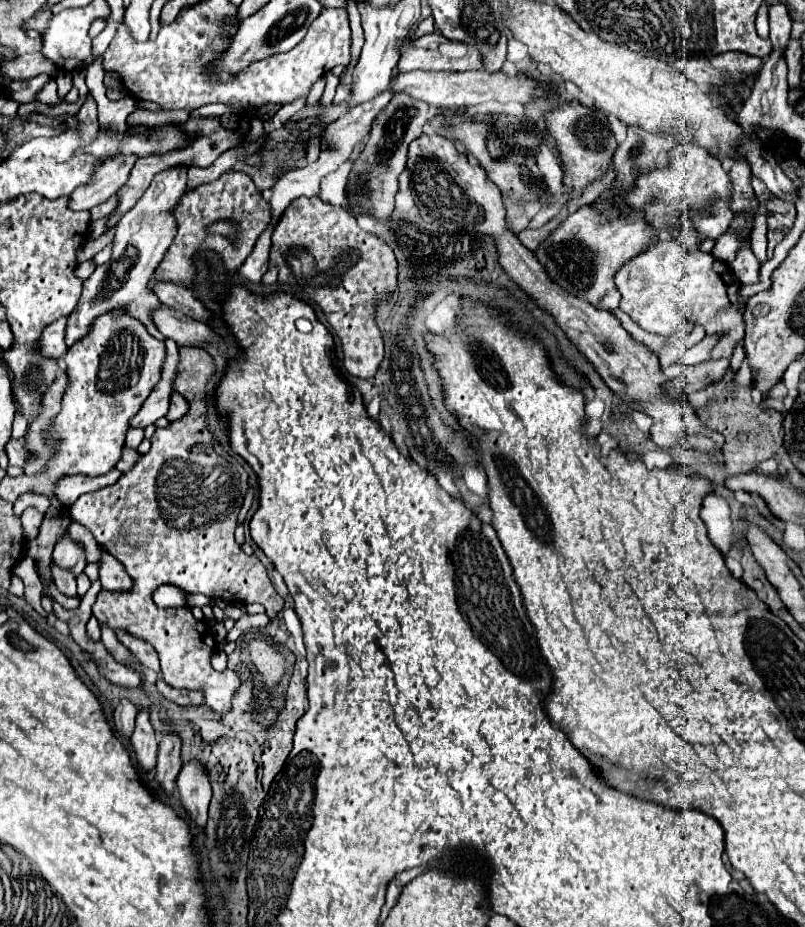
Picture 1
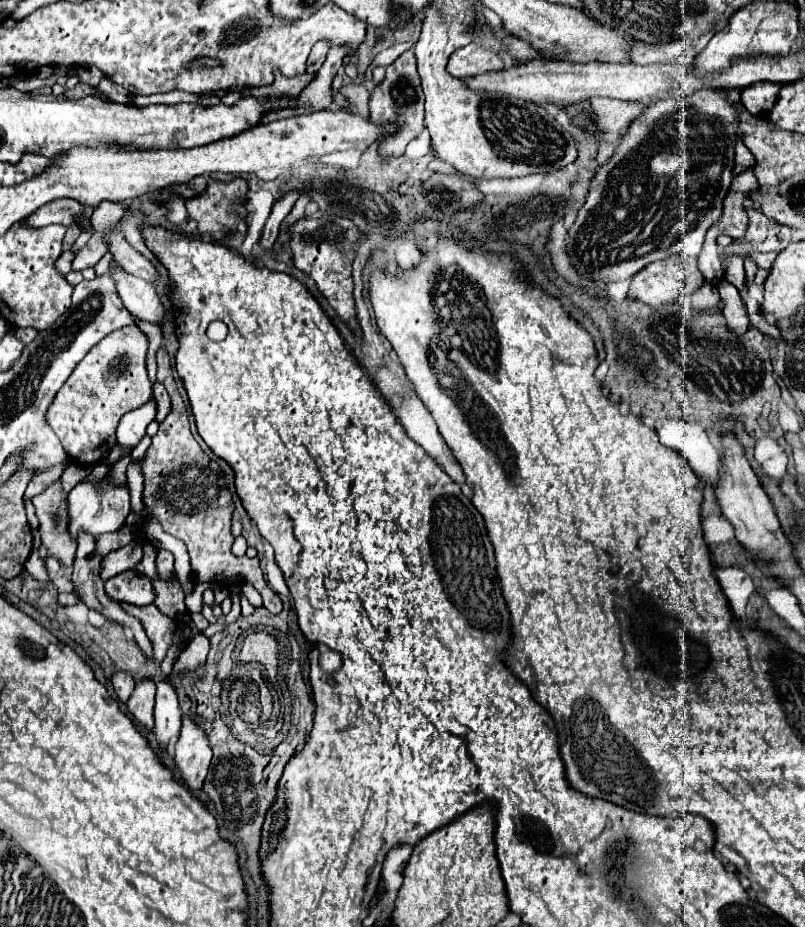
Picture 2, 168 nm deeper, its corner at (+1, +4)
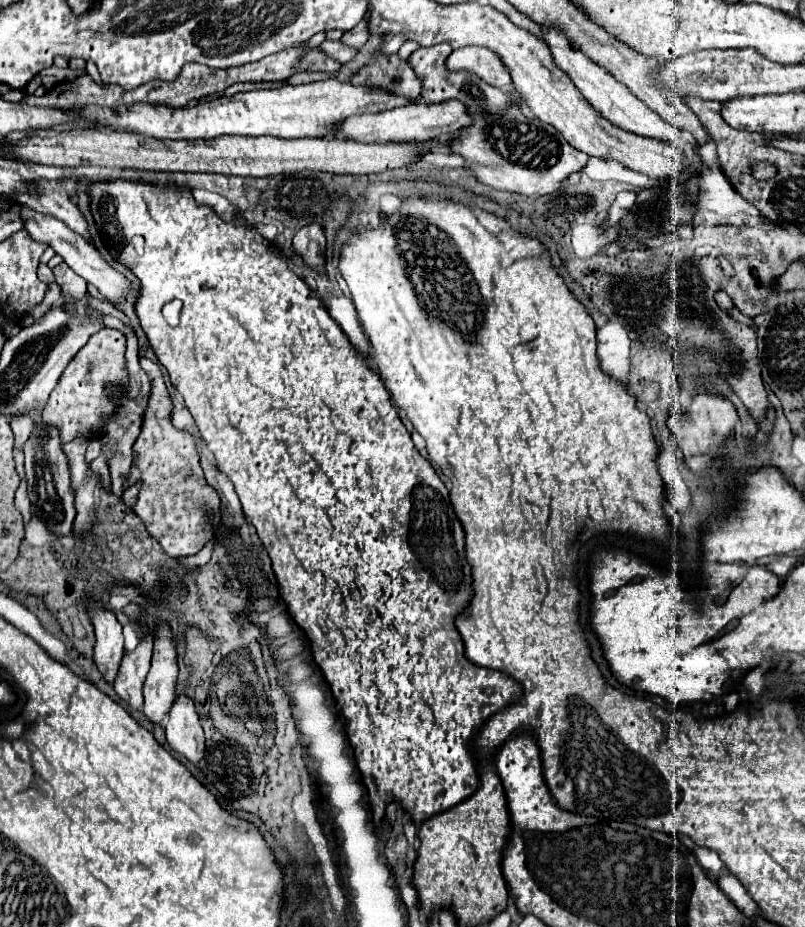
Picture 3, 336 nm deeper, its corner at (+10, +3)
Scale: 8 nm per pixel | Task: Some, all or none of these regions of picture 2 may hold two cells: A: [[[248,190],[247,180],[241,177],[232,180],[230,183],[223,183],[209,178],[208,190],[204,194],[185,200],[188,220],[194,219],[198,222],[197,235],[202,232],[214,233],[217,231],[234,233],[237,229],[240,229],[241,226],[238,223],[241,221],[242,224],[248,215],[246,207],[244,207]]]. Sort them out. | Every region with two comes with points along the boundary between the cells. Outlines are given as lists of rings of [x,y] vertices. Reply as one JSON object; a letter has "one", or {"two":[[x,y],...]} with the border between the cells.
{"A":"one"}

